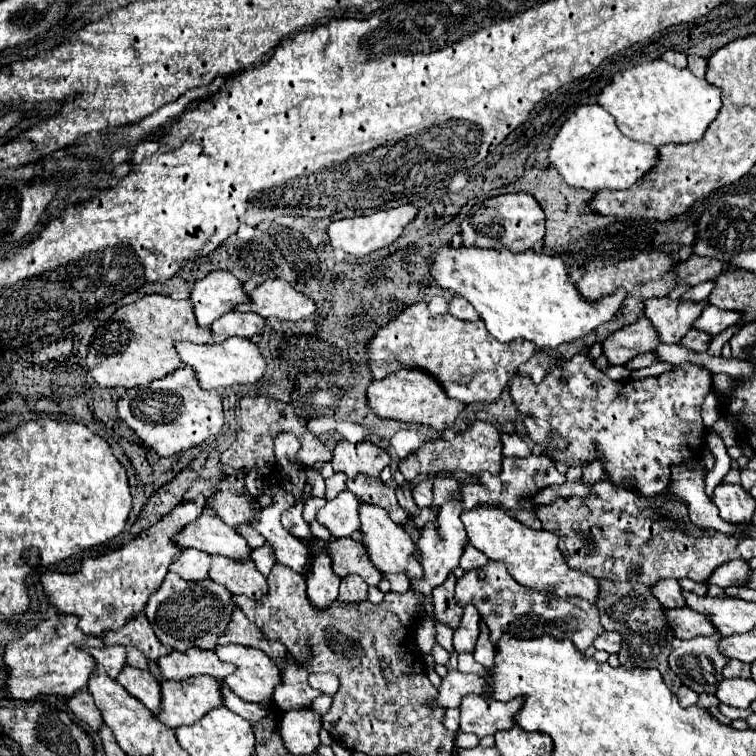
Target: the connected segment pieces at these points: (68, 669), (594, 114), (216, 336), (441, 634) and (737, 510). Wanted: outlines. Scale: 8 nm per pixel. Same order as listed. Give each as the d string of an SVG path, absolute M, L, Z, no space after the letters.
M55 616L5 646L3 664L9 672L7 698L25 702L31 702L43 694L71 698L75 690L87 686L89 674L95 668L95 660L83 650L85 634L77 622L79 620L75 616Z
M599 104L579 106L571 118L563 122L549 148L549 162L561 174L561 178L569 186L591 192L603 188L623 190L633 186L645 172L653 168L657 156L659 154L655 146L625 138L619 132L613 116L607 114Z
M237 310L227 312L211 324L209 328L213 330L211 342L223 342L231 336L243 336L243 338L257 336L263 330L263 324L265 324L265 318L261 318L259 314L237 312Z
M435 620L435 630L437 630L435 640L437 640L447 652L453 652L453 642L451 642L451 638L453 638L453 630L447 628L447 624L441 624L439 620Z
M721 482L715 490L711 500L719 508L719 516L733 524L749 524L755 512L755 500L749 492L743 490L739 484L725 484Z

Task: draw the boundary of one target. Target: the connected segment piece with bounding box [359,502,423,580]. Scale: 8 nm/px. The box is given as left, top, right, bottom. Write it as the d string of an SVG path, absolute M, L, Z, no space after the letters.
M361 502L359 504L359 520L361 520L361 542L367 550L367 556L369 560L373 562L373 566L379 570L379 572L403 572L407 574L411 580L419 580L423 578L423 568L419 564L419 556L415 552L415 542L407 536L407 532L395 524L387 512L375 504L367 504L367 502Z

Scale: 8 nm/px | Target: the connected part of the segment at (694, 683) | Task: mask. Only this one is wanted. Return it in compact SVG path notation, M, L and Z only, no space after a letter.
M715 632L713 636L699 636L693 640L673 640L669 668L681 678L683 686L697 694L715 694L721 684L721 670L727 658L719 654L719 640L723 636Z

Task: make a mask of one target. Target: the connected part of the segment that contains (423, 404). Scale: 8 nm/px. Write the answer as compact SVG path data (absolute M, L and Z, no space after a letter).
M399 370L387 374L383 380L377 380L367 388L367 408L371 408L375 416L429 426L437 432L451 428L463 406L465 404L461 404L459 400L449 400L443 388L429 374L419 370Z

